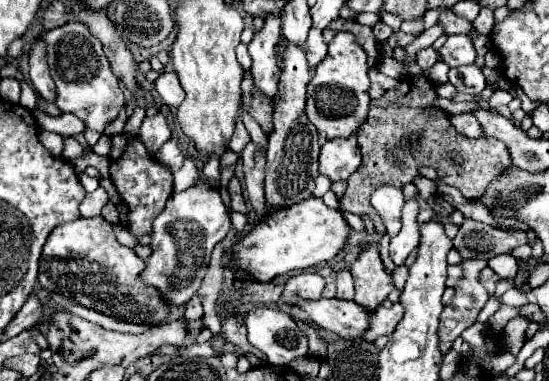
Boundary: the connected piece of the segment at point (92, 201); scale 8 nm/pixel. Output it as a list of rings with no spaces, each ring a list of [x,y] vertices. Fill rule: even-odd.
[[[99,187],[95,193],[87,193],[85,199],[81,201],[79,205],[79,211],[81,211],[81,217],[95,217],[95,215],[101,215],[101,209],[109,203],[109,195],[103,187]]]

